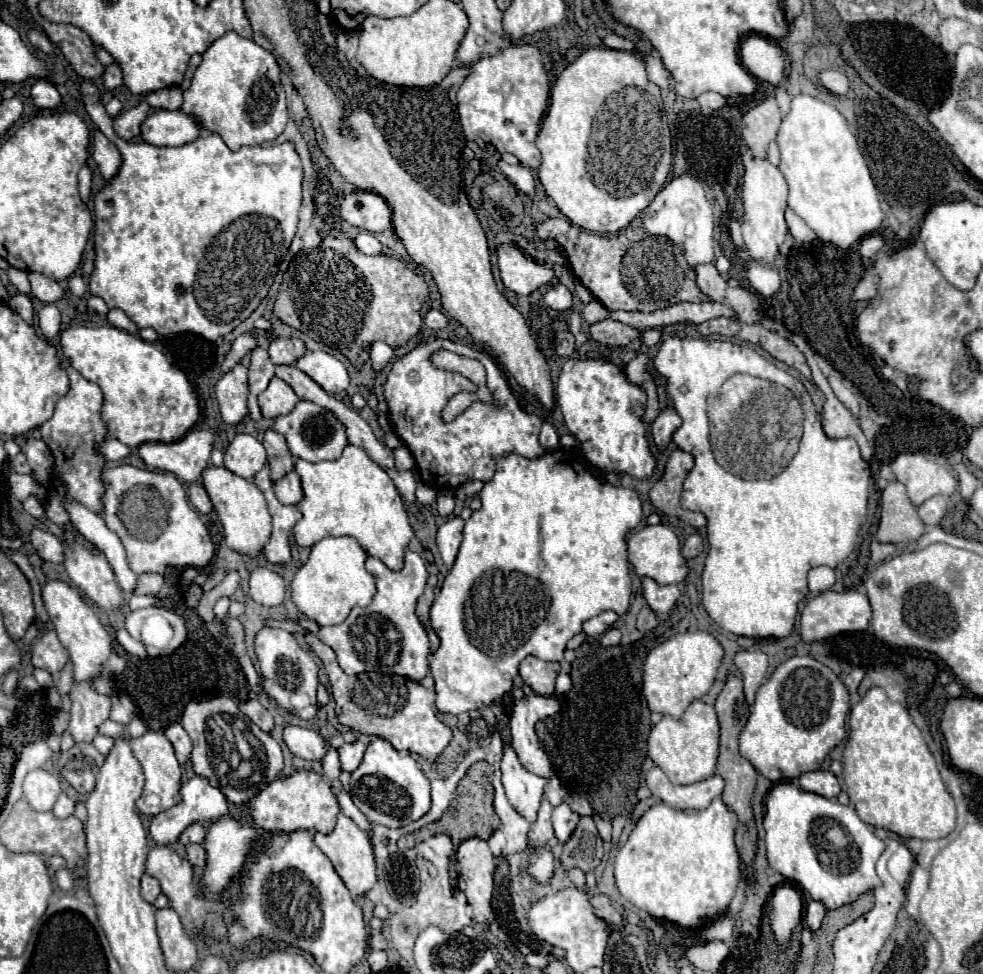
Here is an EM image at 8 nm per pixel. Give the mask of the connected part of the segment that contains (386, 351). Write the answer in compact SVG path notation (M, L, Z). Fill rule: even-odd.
M378 340L378 342L374 342L372 344L372 364L374 364L374 368L376 370L382 370L390 360L392 360L392 356L394 356L394 350L388 346L388 344L384 344L382 340Z

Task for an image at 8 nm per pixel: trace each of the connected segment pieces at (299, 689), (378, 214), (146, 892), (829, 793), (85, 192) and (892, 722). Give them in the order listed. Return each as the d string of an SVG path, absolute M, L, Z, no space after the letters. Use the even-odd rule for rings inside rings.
M262 628L256 634L256 656L260 662L260 674L264 682L264 690L288 712L300 716L302 720L310 720L316 710L316 688L318 688L318 666L308 650L304 650L296 638L280 628Z
M356 190L340 202L340 216L352 226L358 226L368 232L382 232L392 226L390 206L380 194Z
M144 874L144 876L142 876L142 898L144 898L146 902L154 904L154 900L158 898L158 894L160 894L160 884L158 884L158 880L152 878L152 876L148 876L148 874Z
M814 770L814 772L804 772L798 778L798 786L806 788L808 792L826 796L826 798L836 798L840 794L840 782L830 770Z
M82 166L80 174L78 174L78 180L80 180L80 198L84 202L88 202L88 198L90 198L90 176L92 176L90 168Z
M870 688L852 708L848 726L842 768L846 792L858 816L866 824L886 828L904 840L946 838L956 826L956 804L908 710L892 702L882 688Z

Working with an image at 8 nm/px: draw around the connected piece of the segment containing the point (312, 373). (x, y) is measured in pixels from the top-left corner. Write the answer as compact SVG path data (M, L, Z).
M306 352L296 366L328 394L340 394L348 388L348 372L344 364L326 352Z

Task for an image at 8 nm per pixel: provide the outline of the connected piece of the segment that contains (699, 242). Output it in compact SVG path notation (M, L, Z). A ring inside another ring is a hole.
M690 174L674 176L666 186L660 188L660 192L652 198L652 202L640 212L638 220L642 222L646 232L666 236L672 242L680 244L686 252L686 260L690 266L698 266L714 260L714 254L712 254L714 212L702 184L694 176Z

